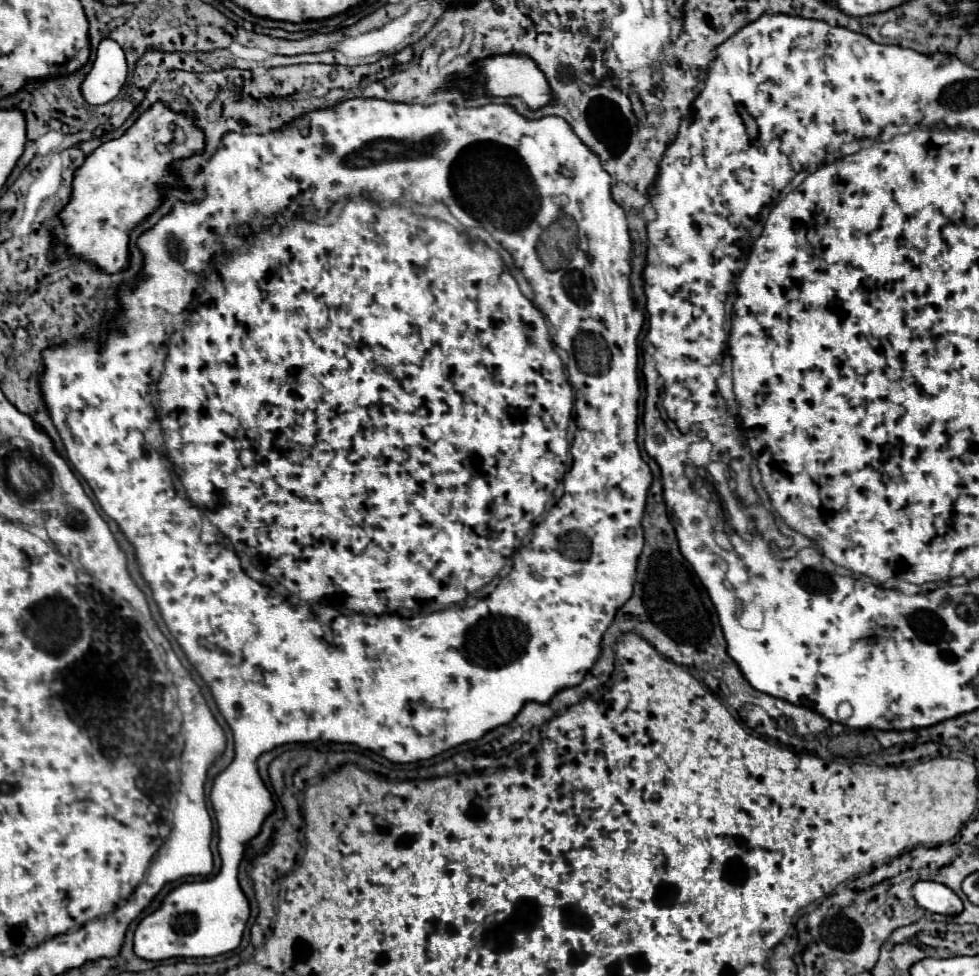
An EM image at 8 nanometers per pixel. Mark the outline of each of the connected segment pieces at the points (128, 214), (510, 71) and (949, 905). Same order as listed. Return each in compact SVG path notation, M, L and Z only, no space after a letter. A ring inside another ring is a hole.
M155 103L121 139L103 143L87 157L79 175L75 175L71 203L63 209L63 241L75 255L99 263L107 273L117 273L129 265L127 231L161 205L159 187L179 185L169 165L203 151L203 135L191 123L193 119L187 119L187 115L175 115L163 103Z
M495 55L491 63L483 63L483 71L487 71L487 91L483 93L517 95L531 109L539 109L551 101L547 79L531 59L503 59L503 55Z
M919 881L913 885L913 897L915 901L931 911L931 913L941 913L941 915L959 915L963 911L961 899L943 883L935 881Z

